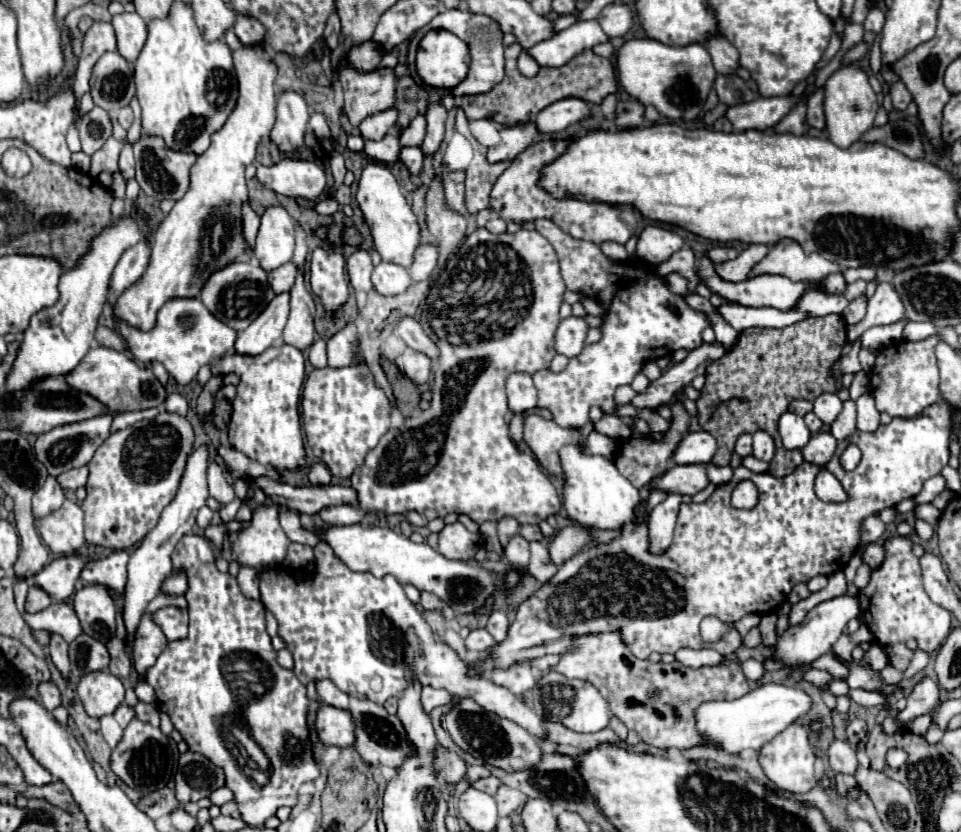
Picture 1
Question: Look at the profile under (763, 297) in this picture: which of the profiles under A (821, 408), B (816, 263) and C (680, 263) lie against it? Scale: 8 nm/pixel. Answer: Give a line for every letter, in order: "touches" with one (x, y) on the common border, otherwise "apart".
A: apart
B: touches (779, 275)
C: touches (696, 270)

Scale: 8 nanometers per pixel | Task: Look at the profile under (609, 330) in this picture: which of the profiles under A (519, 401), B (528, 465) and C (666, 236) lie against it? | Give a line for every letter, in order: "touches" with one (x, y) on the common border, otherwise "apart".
A: touches (535, 389)
B: touches (555, 253)
C: touches (643, 263)

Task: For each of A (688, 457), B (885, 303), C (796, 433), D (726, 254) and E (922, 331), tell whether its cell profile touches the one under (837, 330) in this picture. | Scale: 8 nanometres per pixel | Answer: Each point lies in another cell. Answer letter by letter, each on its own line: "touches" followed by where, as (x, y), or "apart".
A: touches (715, 441)
B: touches (846, 335)
C: touches (778, 421)
D: apart
E: apart

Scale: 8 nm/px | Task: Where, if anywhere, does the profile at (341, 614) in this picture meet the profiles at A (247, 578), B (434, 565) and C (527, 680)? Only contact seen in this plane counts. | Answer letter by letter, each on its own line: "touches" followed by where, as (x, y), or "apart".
A: touches (258, 586)
B: touches (359, 571)
C: touches (503, 686)

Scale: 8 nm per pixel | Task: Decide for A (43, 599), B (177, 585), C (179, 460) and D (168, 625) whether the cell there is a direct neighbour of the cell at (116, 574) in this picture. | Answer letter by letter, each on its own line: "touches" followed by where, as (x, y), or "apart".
A: apart
B: apart
C: touches (123, 549)
D: apart

